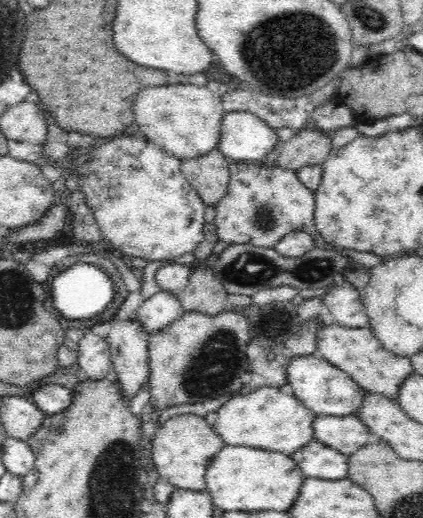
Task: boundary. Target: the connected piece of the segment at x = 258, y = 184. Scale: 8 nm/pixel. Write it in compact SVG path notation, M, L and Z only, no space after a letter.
M231 161L230 181L228 191L223 198L215 205L216 216L215 226L219 241L228 244L251 244L256 247L271 248L279 240L291 231L305 231L311 235L313 245L327 250L336 250L338 247L323 240L314 223L315 197L314 191L307 188L296 175L296 171L283 168L281 166L267 166L253 164L251 161Z

